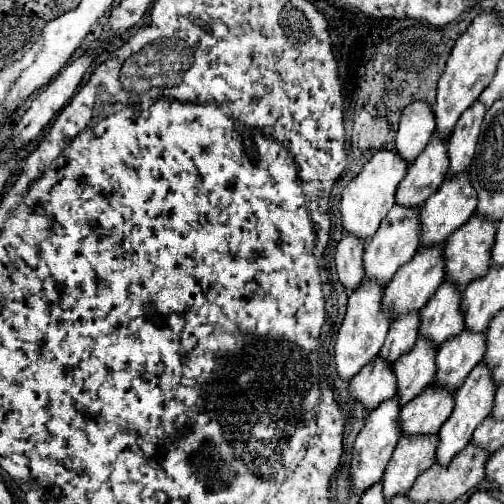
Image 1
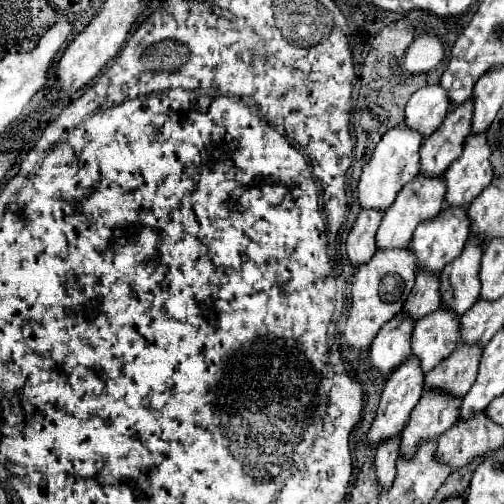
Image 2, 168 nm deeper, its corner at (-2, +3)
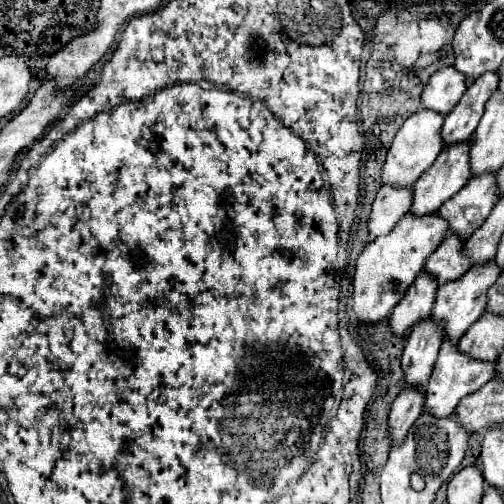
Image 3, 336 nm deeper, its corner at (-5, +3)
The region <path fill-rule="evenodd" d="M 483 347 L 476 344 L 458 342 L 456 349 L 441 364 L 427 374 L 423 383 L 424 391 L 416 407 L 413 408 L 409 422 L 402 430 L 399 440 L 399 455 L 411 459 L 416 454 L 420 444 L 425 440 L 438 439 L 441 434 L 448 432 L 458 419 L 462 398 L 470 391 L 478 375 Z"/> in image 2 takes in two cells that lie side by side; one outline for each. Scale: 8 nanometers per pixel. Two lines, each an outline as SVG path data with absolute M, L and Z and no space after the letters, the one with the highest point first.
M458 342L447 359L425 374L423 387L454 396L455 399L464 398L478 375L483 351L484 348L476 344Z
M424 388L400 434L399 455L411 459L425 440L438 439L448 432L458 419L461 404L461 399Z

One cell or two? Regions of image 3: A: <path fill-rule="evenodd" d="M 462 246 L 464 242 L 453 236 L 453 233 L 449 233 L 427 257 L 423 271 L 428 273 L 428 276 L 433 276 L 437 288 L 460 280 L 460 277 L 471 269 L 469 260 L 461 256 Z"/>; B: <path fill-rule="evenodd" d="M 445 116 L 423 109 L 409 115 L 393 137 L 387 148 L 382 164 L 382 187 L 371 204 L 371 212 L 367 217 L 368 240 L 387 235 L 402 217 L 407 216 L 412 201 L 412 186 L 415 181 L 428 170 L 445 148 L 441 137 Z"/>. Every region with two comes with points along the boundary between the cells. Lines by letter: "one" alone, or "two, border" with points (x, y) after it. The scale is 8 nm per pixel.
A: one
B: two, border (382, 186), (396, 187), (410, 188)

